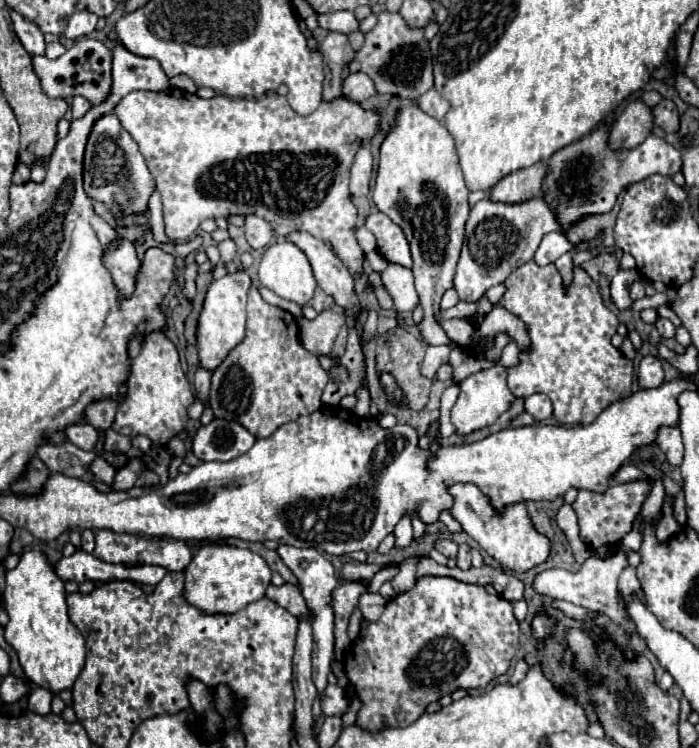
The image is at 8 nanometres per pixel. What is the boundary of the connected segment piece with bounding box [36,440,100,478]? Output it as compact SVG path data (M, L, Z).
M62 442L62 444L44 444L38 448L36 456L44 460L44 464L52 472L60 472L70 478L82 478L82 474L90 468L92 460L98 456L98 450L82 450L74 446L72 442Z

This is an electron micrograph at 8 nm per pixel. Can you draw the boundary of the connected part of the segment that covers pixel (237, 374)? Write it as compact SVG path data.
M252 286L248 296L246 338L232 348L212 372L210 406L214 416L242 424L256 438L266 438L282 424L320 410L320 396L326 384L326 370L318 358L300 344L296 318L288 310L268 304Z

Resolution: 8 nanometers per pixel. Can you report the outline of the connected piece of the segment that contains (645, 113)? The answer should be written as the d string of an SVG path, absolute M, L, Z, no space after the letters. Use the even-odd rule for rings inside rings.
M642 100L626 104L610 128L608 146L612 150L632 150L652 132L652 112Z

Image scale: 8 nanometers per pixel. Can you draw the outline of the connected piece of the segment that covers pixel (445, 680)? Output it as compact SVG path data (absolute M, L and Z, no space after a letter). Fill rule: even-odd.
M420 576L412 590L398 594L386 604L378 622L362 624L362 634L345 660L346 676L362 700L356 724L372 732L384 726L408 726L430 702L458 688L484 688L492 678L508 670L518 650L518 636L520 628L512 604L502 596L492 596L484 586L466 584L448 576ZM398 710L404 712L404 720L398 720Z

